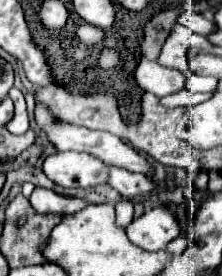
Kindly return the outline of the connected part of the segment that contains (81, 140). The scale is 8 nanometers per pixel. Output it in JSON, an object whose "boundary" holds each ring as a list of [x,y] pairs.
{"boundary":[[[35,103],[35,123],[37,123],[37,127],[47,135],[49,143],[51,143],[57,151],[89,153],[89,155],[93,155],[93,157],[99,157],[103,163],[117,165],[117,167],[123,167],[123,169],[129,169],[129,171],[137,171],[137,173],[143,173],[143,175],[151,175],[149,163],[147,163],[133,147],[129,147],[127,143],[123,143],[119,137],[115,137],[115,135],[111,135],[111,133],[105,133],[105,131],[91,131],[91,129],[85,129],[85,127],[79,127],[79,125],[61,123],[55,115],[49,113],[47,105],[41,105],[41,103]]]}

